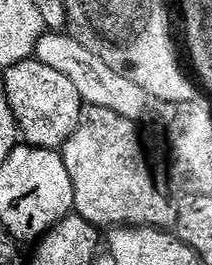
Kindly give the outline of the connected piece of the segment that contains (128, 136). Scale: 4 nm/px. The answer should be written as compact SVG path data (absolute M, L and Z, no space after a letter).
M89 106L78 129L60 150L60 165L67 169L75 189L74 209L77 216L98 226L99 230L166 227L171 224L172 201L158 190L150 174L150 165L146 162L136 126L133 120L118 115L116 111Z

